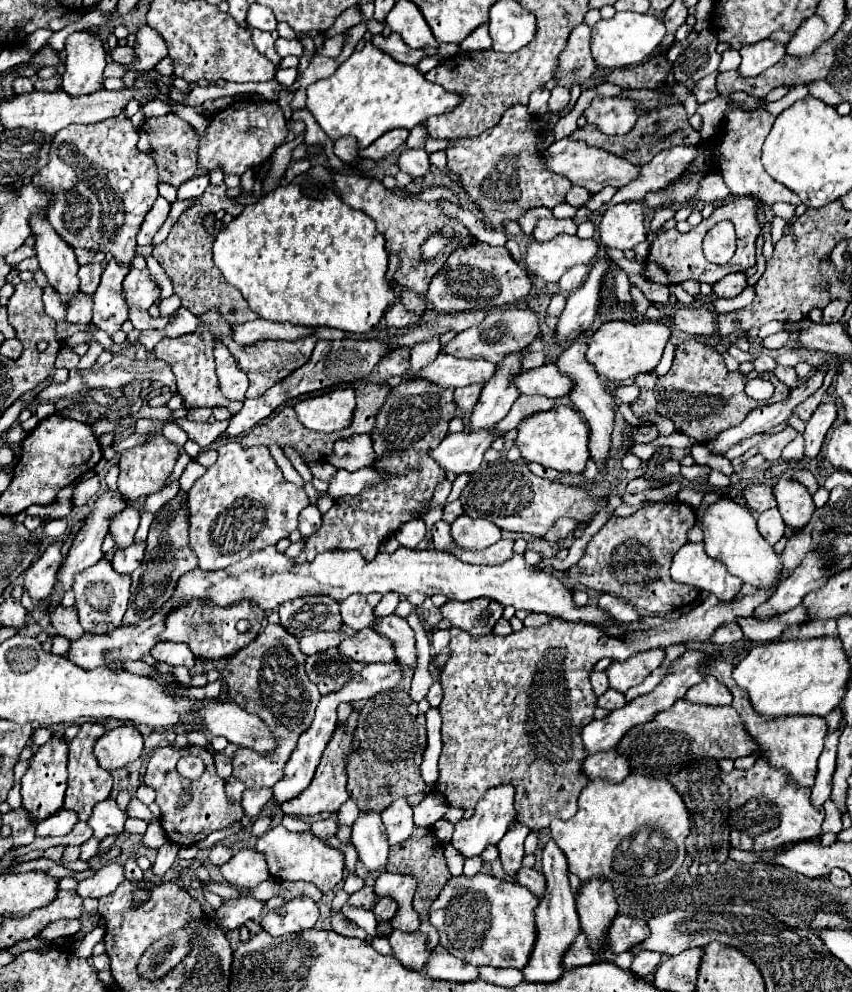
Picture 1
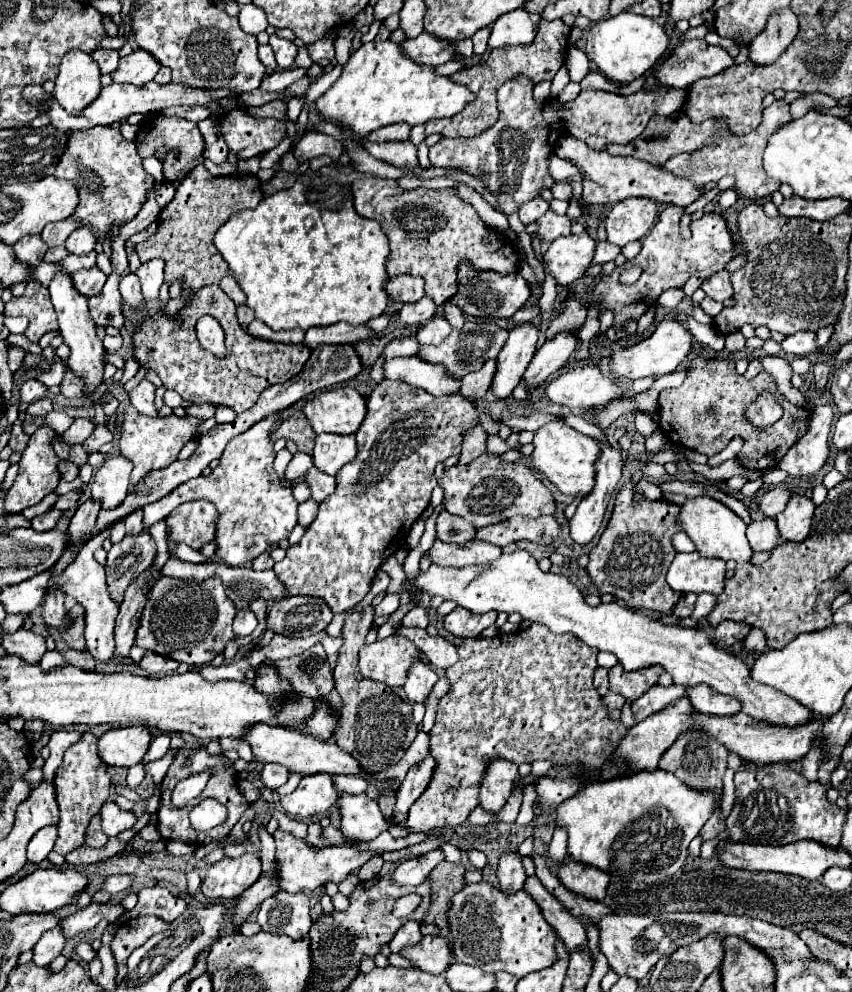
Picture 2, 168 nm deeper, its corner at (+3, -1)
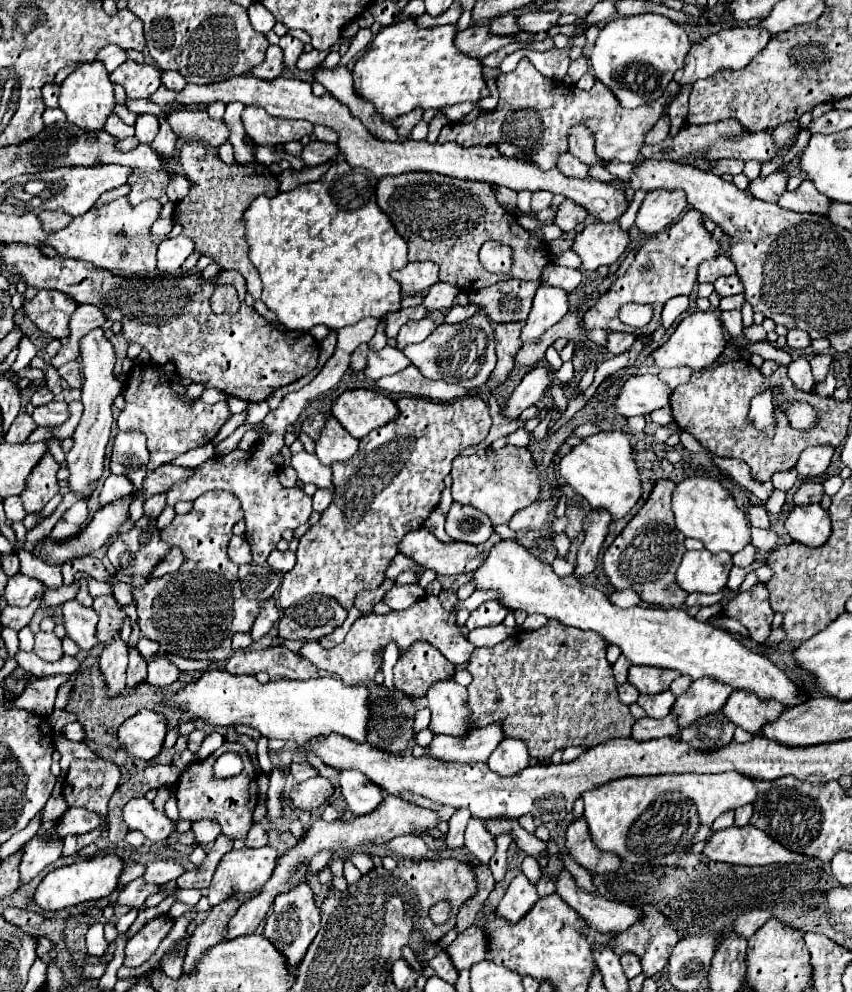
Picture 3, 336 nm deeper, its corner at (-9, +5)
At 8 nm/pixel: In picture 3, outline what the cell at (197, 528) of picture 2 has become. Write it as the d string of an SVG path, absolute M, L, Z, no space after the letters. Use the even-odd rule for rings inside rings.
M208 491L194 501L194 507L186 515L176 515L174 521L160 531L160 537L184 551L184 565L170 575L160 579L150 579L140 591L134 591L134 601L138 607L138 625L146 639L158 641L162 653L172 653L186 659L204 659L204 661L222 661L232 655L230 639L234 633L242 631L248 633L260 613L258 601L248 601L240 597L240 587L236 583L238 565L234 565L228 555L226 547L232 537L232 527L236 521L242 519L240 501L228 491Z

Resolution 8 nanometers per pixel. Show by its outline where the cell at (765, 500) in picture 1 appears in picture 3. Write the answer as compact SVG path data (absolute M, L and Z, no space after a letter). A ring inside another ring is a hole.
M804 481L796 493L794 493L794 505L806 505L806 503L820 503L822 499L822 483L814 483L814 481Z

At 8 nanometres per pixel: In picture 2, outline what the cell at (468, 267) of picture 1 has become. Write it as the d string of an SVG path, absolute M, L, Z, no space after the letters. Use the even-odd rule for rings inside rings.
M478 271L474 273L474 277L460 281L458 293L450 301L458 305L466 315L472 315L472 317L494 315L494 319L510 319L518 309L524 307L528 297L530 297L530 285L526 283L524 277L520 277L520 273L498 275L492 271Z

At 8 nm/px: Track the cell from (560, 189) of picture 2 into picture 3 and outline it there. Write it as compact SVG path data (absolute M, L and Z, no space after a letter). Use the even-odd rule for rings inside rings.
M564 153L562 157L560 157L560 165L558 165L558 169L560 169L560 173L564 173L566 177L578 177L578 179L590 179L590 167L588 165L584 165L584 163L580 163L574 155L570 155L570 153Z

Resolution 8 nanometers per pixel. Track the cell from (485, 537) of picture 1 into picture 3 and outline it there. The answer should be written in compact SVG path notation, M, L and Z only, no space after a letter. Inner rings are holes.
M536 501L524 509L520 509L510 519L512 531L528 531L528 529L542 529L552 513L552 501Z

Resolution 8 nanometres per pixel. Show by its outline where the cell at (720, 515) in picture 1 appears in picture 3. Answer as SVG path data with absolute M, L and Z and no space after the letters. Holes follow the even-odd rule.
M688 477L676 485L672 511L676 515L676 529L684 537L694 537L704 543L710 553L728 551L730 555L742 551L750 543L750 525L744 511L734 503L734 497L718 481L708 477Z

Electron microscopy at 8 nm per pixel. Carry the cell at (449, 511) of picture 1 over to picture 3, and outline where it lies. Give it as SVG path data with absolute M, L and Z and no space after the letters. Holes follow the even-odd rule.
M452 503L446 515L446 533L454 541L478 545L486 543L486 539L494 533L494 527L482 511L476 511L474 507L464 507L460 503Z

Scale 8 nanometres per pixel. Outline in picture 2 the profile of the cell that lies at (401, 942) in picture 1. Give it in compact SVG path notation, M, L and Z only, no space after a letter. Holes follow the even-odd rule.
M426 935L418 945L406 947L400 953L406 959L410 959L418 969L422 969L426 973L434 973L434 975L444 973L444 969L454 963L452 945L448 945L448 941L440 935L438 937Z

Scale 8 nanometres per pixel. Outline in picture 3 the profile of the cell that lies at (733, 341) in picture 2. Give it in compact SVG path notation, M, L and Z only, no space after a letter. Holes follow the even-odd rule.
M750 325L750 327L744 329L744 337L750 343L758 343L758 341L764 341L766 339L766 331L762 329L762 325Z

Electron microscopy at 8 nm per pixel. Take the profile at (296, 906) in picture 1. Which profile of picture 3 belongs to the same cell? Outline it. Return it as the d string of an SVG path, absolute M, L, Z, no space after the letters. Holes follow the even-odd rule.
M300 883L300 887L294 887L292 891L276 897L272 913L266 919L264 935L268 939L272 939L272 943L276 943L276 947L280 947L280 951L284 951L284 955L288 955L288 963L292 963L292 967L294 967L306 953L306 949L312 943L312 939L316 937L318 929L320 929L320 909L314 903L314 891L308 883Z

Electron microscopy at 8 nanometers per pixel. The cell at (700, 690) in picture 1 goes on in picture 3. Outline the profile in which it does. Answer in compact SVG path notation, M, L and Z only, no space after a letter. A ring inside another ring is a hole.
M732 691L722 707L722 713L738 727L756 735L756 731L760 731L768 719L776 719L782 709L784 707L780 707L780 703L762 703L762 699L752 695L752 691Z

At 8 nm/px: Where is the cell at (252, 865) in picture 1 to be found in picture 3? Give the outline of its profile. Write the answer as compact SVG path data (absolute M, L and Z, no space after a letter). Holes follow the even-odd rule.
M258 847L258 849L240 849L228 851L212 877L208 887L210 905L218 905L236 893L252 893L260 889L272 875L276 867L278 853L272 847Z

